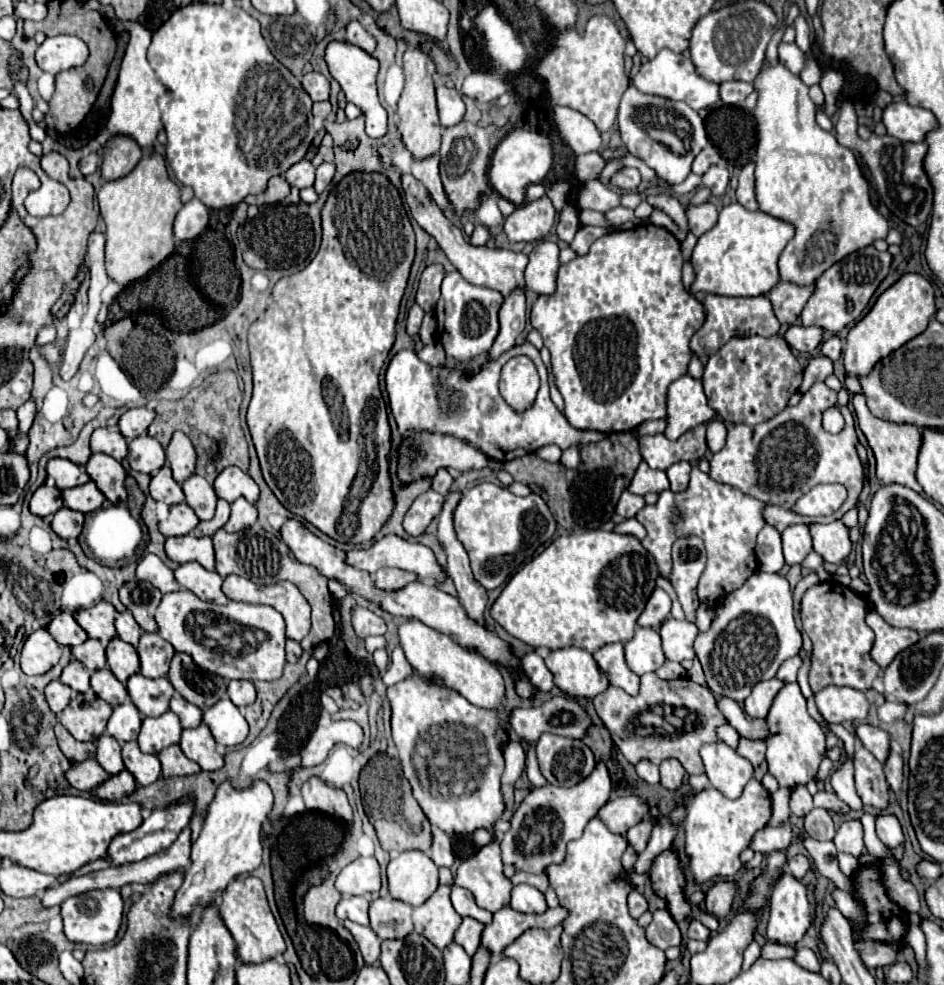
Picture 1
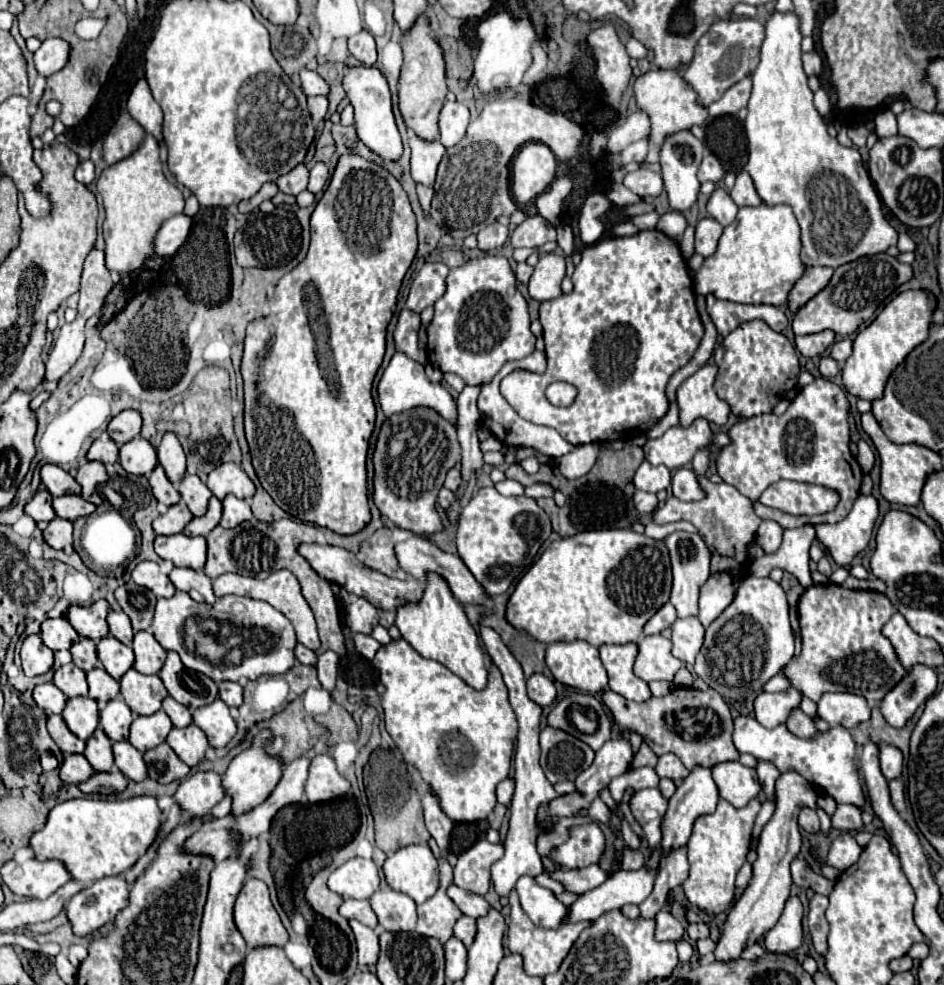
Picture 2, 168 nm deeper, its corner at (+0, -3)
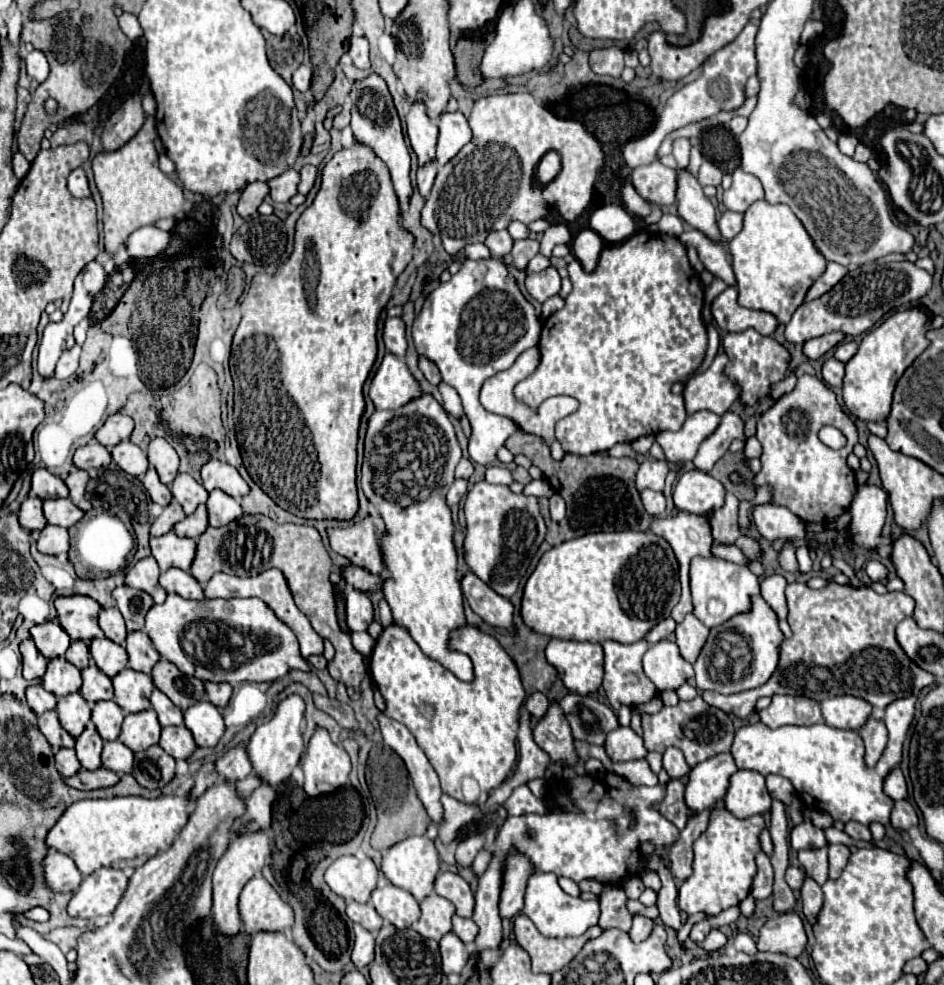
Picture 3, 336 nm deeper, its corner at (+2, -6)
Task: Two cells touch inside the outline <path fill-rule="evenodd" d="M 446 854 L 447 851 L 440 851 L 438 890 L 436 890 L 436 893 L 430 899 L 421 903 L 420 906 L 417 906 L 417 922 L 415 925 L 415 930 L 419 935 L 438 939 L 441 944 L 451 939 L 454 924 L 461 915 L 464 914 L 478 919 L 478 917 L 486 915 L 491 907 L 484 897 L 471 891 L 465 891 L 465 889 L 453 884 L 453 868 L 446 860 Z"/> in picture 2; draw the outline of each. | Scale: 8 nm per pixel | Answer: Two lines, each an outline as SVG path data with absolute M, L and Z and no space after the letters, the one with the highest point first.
M440 851L439 886L430 899L417 906L416 932L424 937L435 938L441 944L453 936L453 927L463 915L456 903L447 895L447 889L453 884L453 868L446 860L447 851Z
M456 884L448 886L447 895L456 903L458 909L464 915L468 915L474 919L486 915L491 907L484 897L471 891L465 891L465 889L457 887Z

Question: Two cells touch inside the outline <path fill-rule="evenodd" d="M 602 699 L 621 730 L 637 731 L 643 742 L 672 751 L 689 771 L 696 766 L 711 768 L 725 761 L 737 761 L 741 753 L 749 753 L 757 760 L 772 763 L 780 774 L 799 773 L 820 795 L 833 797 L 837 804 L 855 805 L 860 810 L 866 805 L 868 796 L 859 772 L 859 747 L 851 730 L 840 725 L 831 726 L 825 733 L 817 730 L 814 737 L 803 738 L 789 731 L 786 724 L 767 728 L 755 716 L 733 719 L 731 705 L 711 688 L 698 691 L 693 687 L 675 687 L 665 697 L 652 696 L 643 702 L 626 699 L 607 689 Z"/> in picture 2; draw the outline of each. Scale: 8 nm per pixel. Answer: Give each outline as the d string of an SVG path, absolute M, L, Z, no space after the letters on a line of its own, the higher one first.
M675 687L665 697L652 696L643 702L626 699L607 689L602 699L613 722L621 730L637 731L643 742L672 751L689 771L695 770L696 766L711 768L725 761L737 761L740 757L741 753L732 742L734 720L730 714L731 705L715 689L698 691L693 687Z
M738 716L733 720L732 742L738 753L749 753L757 760L772 763L780 774L799 773L820 795L833 797L837 804L855 805L860 810L866 805L868 796L859 772L859 747L851 730L835 725L825 733L817 730L814 737L803 738L789 731L786 724L764 727L755 716Z

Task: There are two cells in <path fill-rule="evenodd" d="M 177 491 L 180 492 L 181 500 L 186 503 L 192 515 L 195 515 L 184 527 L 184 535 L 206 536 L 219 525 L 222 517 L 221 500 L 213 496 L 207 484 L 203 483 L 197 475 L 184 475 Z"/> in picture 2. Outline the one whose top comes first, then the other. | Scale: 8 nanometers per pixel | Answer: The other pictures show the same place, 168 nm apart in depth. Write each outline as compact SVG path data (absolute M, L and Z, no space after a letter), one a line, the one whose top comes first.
M184 475L177 491L180 492L181 500L186 503L192 515L200 517L206 513L208 501L212 498L213 493L197 475Z
M212 496L209 499L206 513L200 517L193 517L191 521L186 524L183 532L189 537L206 536L214 527L219 525L222 517L222 503L217 497Z

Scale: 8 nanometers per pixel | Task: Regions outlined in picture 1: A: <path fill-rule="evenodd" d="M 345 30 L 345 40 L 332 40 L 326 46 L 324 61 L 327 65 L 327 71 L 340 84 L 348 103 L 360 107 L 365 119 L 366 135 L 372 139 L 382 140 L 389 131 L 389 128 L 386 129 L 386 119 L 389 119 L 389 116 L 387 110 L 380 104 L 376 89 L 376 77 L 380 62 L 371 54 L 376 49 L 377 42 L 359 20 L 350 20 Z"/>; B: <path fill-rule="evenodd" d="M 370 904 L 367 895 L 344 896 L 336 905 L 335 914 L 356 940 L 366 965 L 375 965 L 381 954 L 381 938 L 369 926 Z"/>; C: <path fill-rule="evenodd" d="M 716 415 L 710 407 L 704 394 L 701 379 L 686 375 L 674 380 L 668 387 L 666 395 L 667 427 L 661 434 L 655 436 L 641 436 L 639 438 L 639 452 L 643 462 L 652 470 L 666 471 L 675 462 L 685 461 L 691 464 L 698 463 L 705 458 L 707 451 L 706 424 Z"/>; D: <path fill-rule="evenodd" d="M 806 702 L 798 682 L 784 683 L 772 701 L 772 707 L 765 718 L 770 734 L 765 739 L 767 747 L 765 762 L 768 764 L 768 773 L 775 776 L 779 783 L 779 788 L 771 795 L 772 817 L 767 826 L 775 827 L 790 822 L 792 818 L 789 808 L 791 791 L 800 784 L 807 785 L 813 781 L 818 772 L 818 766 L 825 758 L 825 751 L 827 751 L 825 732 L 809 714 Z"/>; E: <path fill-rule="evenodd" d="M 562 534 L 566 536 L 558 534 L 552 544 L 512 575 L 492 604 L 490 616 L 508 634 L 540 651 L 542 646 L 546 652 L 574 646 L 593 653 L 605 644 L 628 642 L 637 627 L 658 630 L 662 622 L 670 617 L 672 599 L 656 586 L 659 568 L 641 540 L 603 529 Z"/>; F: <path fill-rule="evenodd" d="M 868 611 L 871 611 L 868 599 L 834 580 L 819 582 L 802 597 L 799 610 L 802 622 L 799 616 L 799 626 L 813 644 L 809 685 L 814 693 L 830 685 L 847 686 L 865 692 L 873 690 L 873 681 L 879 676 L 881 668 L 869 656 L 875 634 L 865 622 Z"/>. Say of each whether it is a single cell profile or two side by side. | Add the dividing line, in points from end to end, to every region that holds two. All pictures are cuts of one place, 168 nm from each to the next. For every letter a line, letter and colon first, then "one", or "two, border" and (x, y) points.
A: two, border (345, 40), (350, 44), (361, 47), (370, 55)
B: two, border (341, 921), (346, 918), (368, 926)
C: two, border (704, 425), (700, 423), (688, 429), (674, 440), (668, 439), (663, 433)
D: one
E: two, border (657, 587), (647, 598), (636, 620), (637, 626)
F: one

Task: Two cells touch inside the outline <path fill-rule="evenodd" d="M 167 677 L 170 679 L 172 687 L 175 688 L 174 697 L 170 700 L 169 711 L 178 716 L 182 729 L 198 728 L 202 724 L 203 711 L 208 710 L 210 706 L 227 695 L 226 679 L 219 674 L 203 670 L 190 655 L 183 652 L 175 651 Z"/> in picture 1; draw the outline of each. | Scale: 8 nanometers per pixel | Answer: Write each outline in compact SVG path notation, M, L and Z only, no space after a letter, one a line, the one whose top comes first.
M175 651L167 677L175 693L206 711L227 695L227 680L219 674L203 670L191 656Z
M175 693L170 700L169 711L178 716L182 729L198 728L202 724L203 711L198 706L187 702L180 694Z

